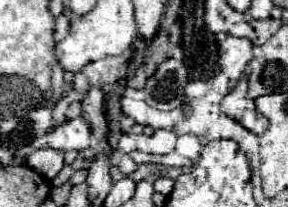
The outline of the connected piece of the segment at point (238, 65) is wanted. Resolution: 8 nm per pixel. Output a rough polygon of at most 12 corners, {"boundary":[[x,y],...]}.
{"boundary":[[228,36],[220,44],[220,68],[236,86],[252,60],[248,38]]}

